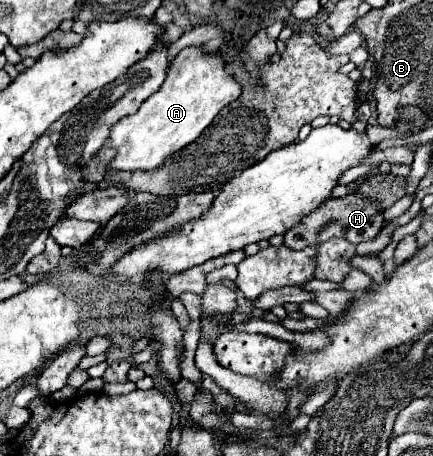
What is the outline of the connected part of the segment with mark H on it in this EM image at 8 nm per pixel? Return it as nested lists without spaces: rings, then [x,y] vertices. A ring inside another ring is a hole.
[[[358,192],[342,196],[342,198],[330,198],[326,204],[322,204],[322,208],[316,208],[314,212],[310,212],[310,216],[306,216],[306,220],[302,220],[302,224],[296,224],[290,232],[284,234],[284,244],[288,248],[294,250],[302,250],[310,244],[322,244],[334,236],[338,238],[346,238],[352,244],[364,242],[364,240],[374,240],[378,230],[382,228],[382,210],[380,204],[374,202],[370,198],[360,196]]]

